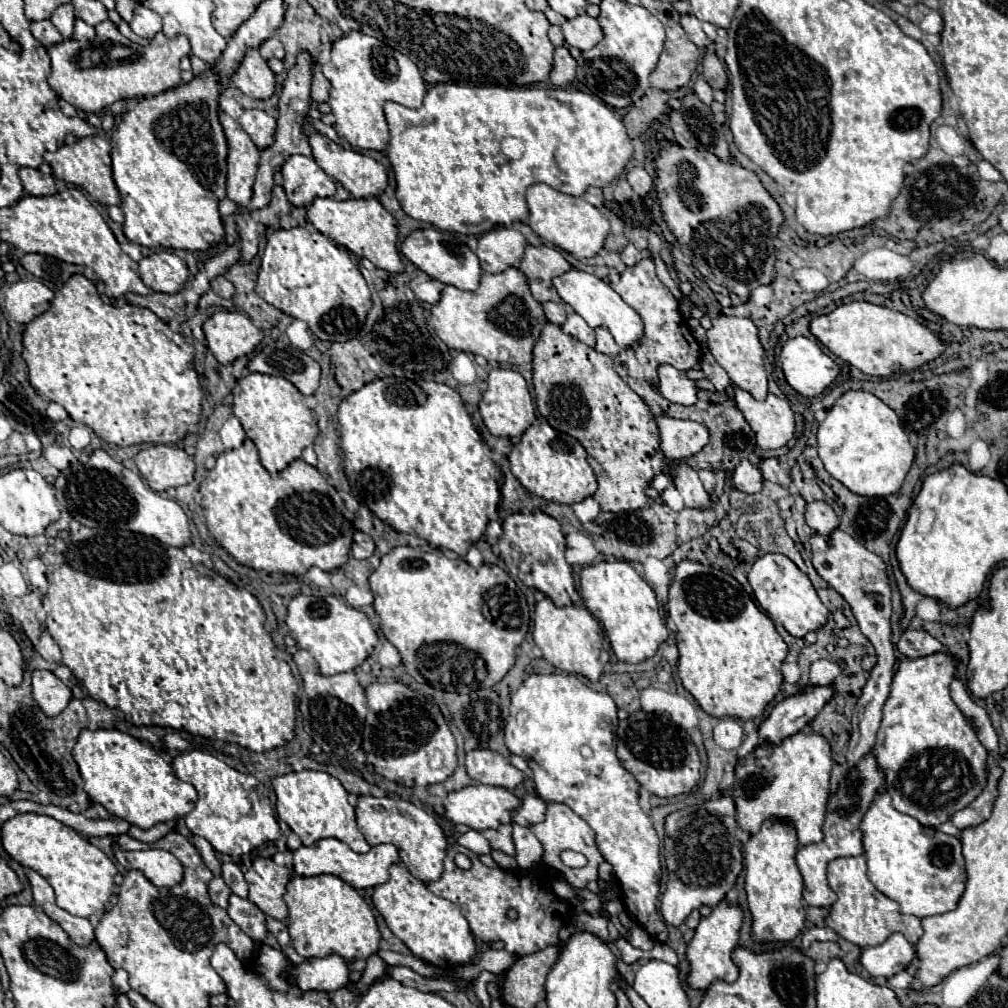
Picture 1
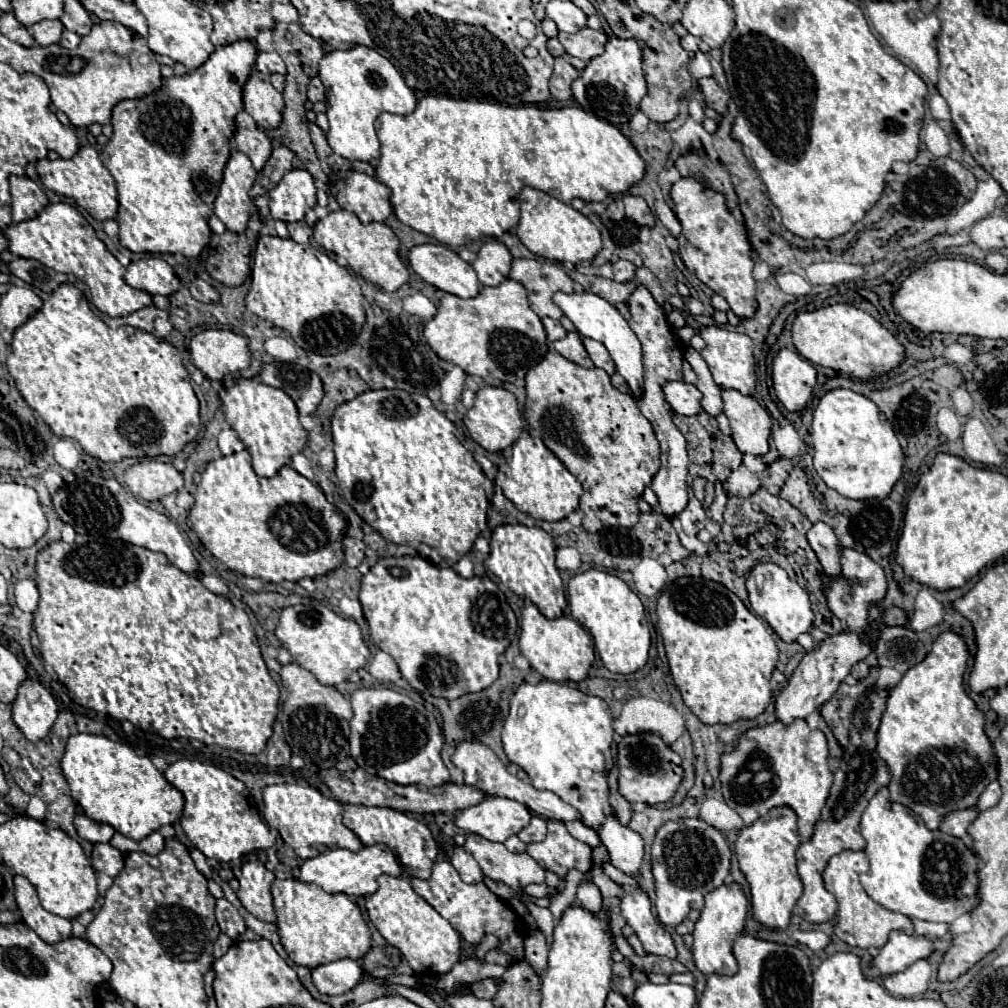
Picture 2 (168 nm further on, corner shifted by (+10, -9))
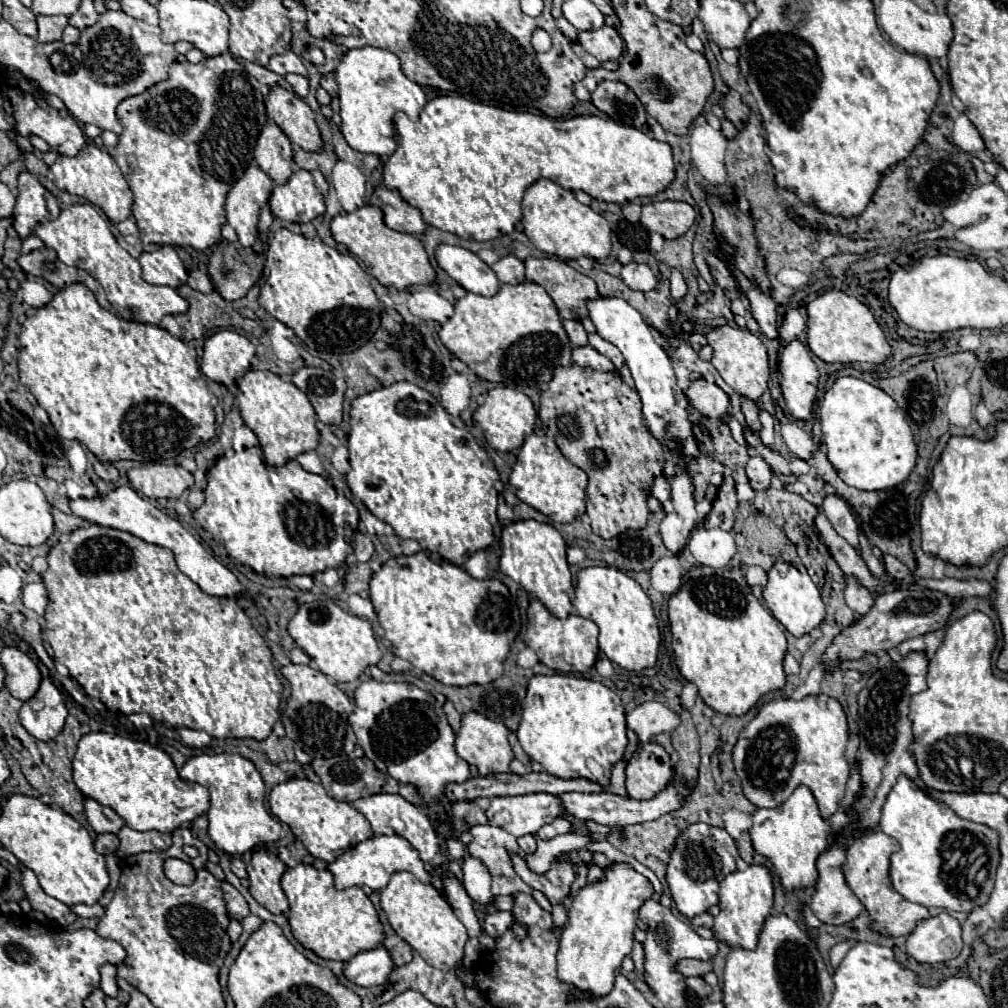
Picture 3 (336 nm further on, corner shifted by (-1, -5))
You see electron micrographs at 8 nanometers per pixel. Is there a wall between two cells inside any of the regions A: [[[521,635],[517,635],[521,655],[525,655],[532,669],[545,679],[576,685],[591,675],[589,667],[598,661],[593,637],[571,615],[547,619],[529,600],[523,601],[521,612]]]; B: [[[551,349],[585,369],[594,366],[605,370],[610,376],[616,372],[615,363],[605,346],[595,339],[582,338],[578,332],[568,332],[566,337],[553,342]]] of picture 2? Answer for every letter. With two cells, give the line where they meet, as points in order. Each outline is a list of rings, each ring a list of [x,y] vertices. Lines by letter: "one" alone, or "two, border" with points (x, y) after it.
A: one
B: two, border (582, 338), (581, 342), (584, 349), (594, 365)

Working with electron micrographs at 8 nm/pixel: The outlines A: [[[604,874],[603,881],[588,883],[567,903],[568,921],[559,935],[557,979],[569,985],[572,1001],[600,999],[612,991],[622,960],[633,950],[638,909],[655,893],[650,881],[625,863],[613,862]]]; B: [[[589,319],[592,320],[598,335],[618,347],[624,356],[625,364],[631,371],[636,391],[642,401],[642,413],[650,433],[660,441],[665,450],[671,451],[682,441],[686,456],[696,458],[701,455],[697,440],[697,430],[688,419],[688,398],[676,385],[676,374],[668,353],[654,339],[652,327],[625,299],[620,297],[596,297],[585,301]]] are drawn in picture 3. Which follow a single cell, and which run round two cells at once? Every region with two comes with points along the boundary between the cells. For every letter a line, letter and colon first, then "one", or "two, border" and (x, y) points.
A: one
B: one

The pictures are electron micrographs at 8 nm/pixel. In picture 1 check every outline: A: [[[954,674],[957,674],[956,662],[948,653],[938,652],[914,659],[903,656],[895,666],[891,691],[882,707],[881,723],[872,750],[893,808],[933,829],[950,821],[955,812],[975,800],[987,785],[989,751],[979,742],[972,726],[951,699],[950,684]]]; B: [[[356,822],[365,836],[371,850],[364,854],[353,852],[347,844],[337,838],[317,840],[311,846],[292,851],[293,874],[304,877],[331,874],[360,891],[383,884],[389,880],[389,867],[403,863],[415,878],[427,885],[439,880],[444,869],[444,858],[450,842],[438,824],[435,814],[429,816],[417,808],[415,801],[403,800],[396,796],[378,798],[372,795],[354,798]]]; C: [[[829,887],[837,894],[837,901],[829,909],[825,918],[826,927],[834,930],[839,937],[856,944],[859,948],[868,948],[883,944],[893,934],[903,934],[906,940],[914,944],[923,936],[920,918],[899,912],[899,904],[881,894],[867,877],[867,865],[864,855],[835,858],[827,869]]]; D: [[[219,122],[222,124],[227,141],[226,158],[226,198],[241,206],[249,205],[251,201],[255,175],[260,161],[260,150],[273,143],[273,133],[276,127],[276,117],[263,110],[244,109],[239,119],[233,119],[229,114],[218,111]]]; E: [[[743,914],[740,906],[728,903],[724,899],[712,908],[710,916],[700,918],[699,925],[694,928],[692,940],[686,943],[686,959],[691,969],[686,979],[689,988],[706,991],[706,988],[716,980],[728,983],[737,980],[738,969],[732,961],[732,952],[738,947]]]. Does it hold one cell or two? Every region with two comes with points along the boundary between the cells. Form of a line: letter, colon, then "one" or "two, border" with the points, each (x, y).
A: one
B: two, border (372, 846), (377, 843), (391, 843), (397, 850), (400, 862)
C: one
D: two, border (237, 120), (238, 125), (259, 151)
E: one

